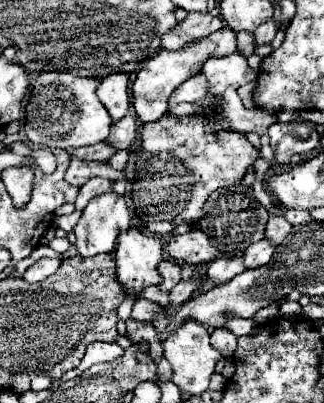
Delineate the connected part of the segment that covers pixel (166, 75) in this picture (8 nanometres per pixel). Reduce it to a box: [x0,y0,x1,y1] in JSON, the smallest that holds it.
[133,27,237,123]

